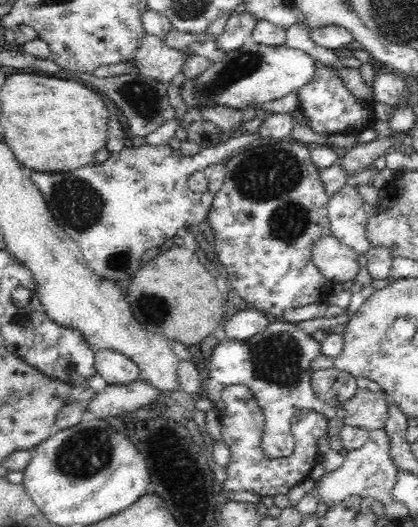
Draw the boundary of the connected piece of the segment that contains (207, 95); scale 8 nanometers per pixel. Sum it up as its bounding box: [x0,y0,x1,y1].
[179,40,316,121]

